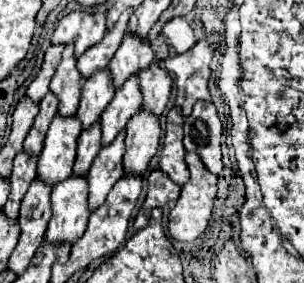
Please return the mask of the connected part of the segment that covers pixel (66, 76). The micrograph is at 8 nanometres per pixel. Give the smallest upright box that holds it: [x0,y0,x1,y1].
[50,45,82,115]

